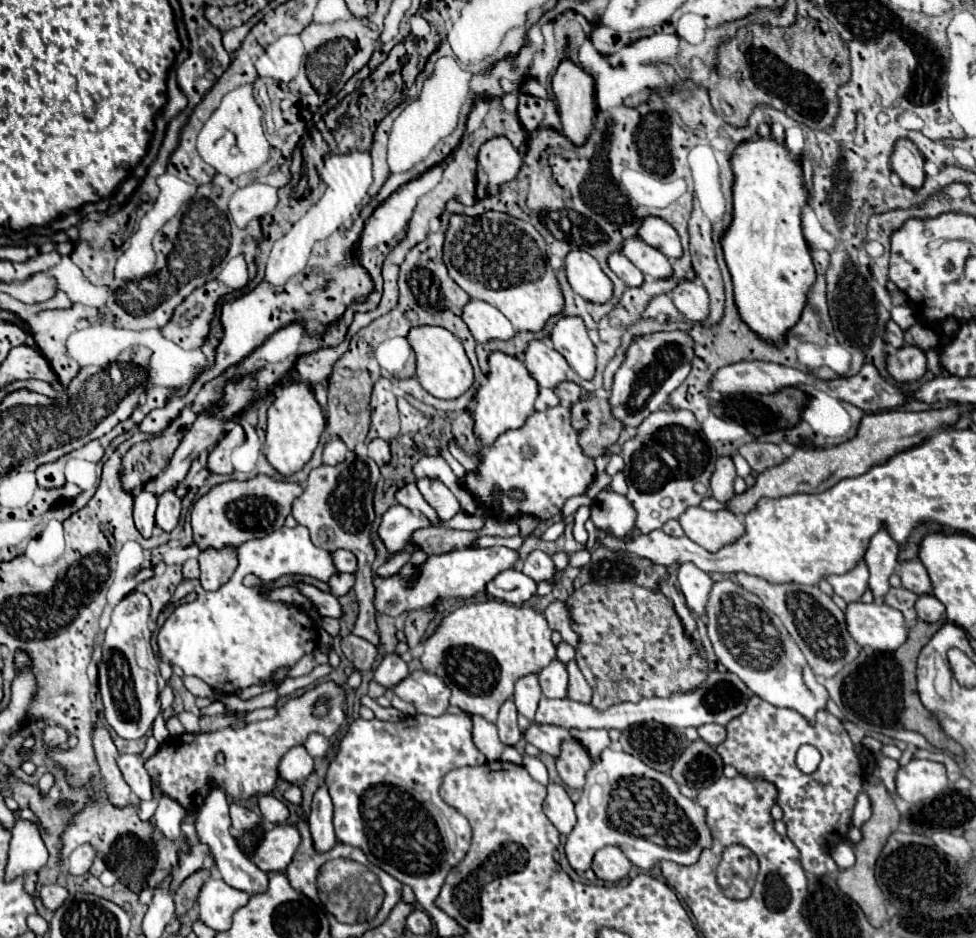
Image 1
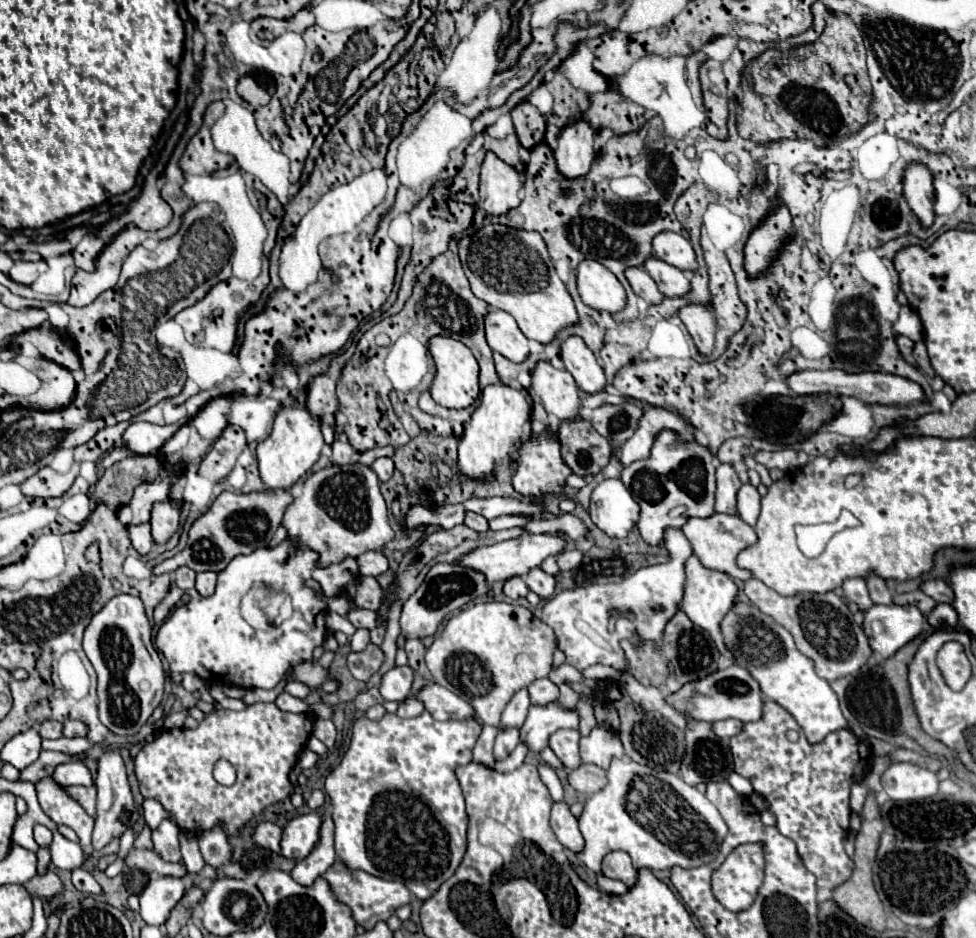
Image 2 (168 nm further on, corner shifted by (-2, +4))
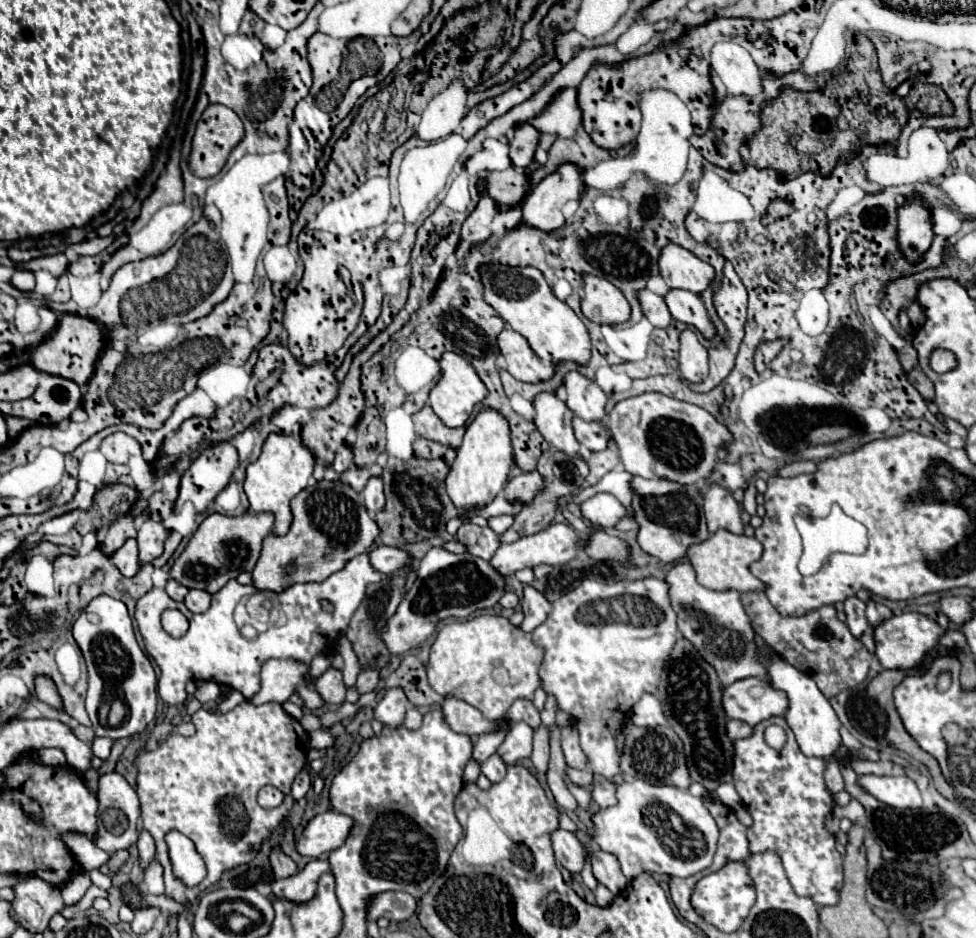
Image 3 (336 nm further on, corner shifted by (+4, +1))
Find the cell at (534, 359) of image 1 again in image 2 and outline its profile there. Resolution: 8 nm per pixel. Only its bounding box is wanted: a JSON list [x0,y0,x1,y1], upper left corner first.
[532,362,580,422]

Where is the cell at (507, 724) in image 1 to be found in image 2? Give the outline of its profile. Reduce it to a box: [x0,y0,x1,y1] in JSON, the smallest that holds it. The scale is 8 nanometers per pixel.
[494,728,518,760]

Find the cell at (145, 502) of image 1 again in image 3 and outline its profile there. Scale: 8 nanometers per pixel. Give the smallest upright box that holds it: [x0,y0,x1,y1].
[112,539,140,577]

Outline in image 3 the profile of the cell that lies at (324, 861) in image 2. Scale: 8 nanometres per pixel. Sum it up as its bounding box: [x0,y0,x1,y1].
[272,857,330,903]

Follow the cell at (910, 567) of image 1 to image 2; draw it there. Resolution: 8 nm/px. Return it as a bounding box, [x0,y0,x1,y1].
[922,580,954,604]

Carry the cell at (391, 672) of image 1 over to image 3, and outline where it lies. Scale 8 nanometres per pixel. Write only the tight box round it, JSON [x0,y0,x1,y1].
[374,687,410,727]

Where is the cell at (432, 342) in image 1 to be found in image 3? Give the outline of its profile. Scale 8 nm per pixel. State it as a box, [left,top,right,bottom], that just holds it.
[430,351,486,427]

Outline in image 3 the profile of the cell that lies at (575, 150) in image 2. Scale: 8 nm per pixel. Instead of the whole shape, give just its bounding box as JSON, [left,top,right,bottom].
[522,163,584,231]

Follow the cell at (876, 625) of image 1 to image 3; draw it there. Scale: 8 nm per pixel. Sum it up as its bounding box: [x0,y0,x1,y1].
[874,613,944,669]

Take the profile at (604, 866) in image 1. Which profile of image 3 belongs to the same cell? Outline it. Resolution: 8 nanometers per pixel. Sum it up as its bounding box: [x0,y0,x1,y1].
[592,851,628,895]

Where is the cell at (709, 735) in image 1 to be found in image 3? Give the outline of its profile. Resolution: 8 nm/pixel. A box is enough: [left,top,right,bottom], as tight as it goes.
[726,721,752,741]

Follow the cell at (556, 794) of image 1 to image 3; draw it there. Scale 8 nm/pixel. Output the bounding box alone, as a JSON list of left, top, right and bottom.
[550,829,584,873]

